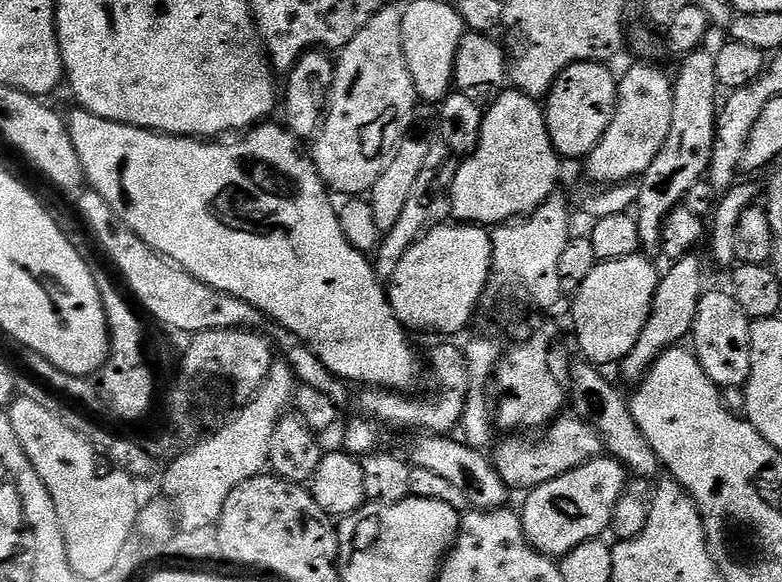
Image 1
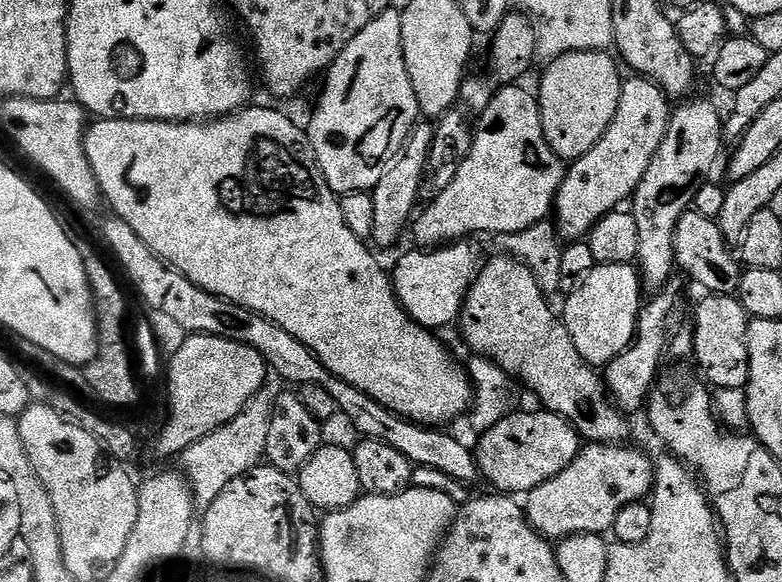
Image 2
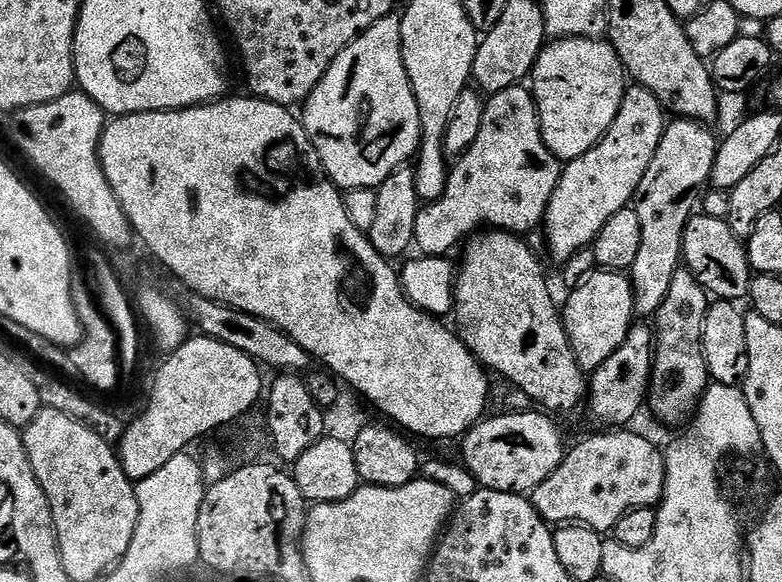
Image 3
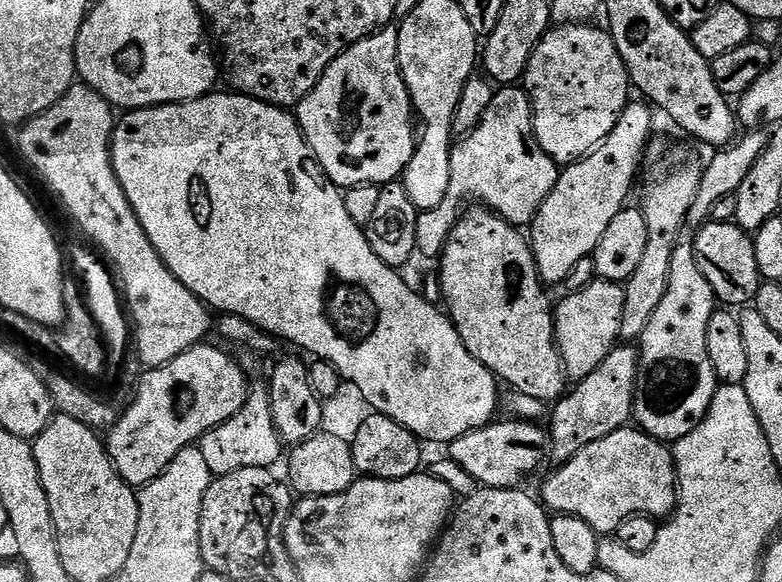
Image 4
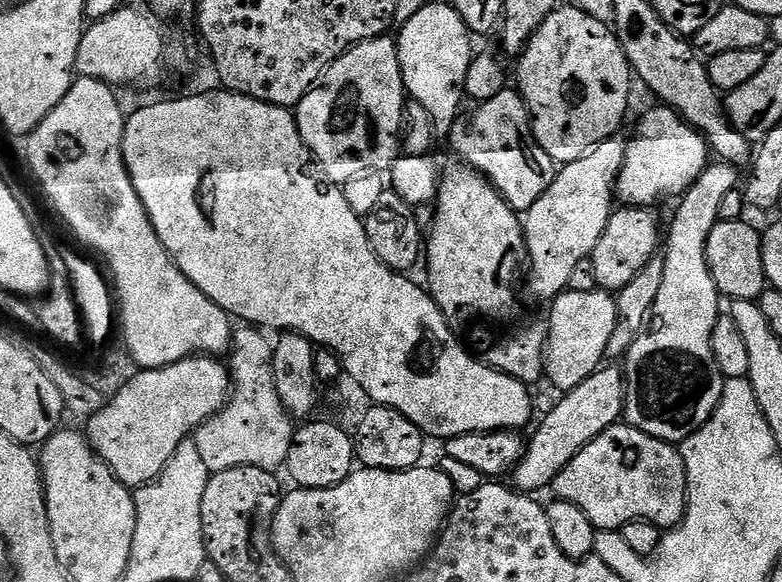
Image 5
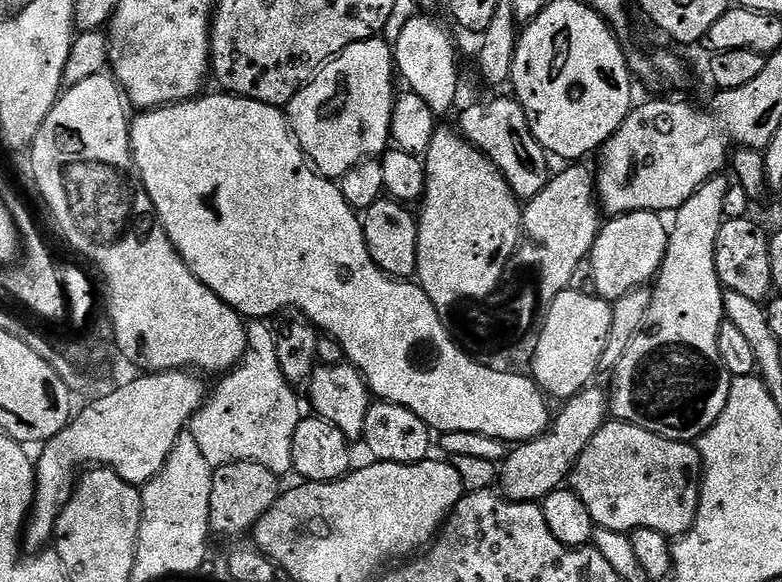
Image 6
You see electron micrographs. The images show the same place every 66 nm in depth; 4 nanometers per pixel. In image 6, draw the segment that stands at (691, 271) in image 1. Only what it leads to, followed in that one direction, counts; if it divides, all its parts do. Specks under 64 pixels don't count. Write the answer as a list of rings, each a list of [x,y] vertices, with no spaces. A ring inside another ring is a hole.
[[[589,386],[563,405],[560,413],[555,413],[554,423],[549,431],[537,440],[526,440],[505,455],[498,468],[498,492],[505,500],[535,504],[545,500],[571,477],[576,460],[586,450],[590,438],[609,419],[610,396],[597,386]]]

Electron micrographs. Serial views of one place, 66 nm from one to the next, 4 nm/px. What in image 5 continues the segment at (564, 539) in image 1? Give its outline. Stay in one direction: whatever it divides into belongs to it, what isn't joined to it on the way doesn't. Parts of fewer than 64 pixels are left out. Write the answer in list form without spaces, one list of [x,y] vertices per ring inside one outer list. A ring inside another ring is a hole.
[[[627,422],[616,423],[613,428],[608,428],[598,434],[598,438],[590,441],[565,466],[562,474],[558,474],[558,478],[552,483],[551,491],[555,499],[570,500],[578,505],[582,514],[586,514],[592,525],[602,532],[615,532],[636,521],[652,523],[661,530],[671,530],[682,522],[688,505],[686,466],[682,462],[679,447],[633,428]]]

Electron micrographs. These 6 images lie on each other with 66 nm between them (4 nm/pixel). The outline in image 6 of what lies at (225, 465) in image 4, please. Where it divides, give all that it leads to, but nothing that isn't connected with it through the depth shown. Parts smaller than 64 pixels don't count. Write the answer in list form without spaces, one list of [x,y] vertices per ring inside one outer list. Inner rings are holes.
[[[249,319],[247,330],[247,348],[239,364],[232,372],[223,375],[214,394],[205,399],[205,404],[189,420],[188,431],[194,436],[199,450],[208,464],[214,469],[229,465],[230,462],[252,461],[265,466],[278,478],[289,475],[293,464],[293,440],[302,419],[300,404],[295,394],[295,387],[286,382],[278,361],[275,331],[264,320]]]

